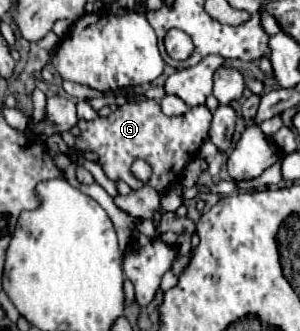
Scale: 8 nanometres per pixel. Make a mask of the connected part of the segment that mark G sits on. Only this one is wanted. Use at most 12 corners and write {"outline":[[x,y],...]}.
{"outline":[[153,99],[79,119],[75,147],[111,181],[167,193],[207,139],[211,111],[167,117]]}

